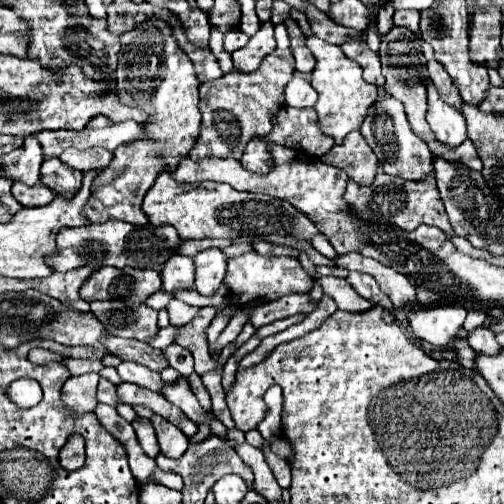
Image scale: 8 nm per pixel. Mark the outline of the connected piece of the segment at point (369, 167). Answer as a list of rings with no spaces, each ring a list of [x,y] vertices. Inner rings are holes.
[[[359,131],[349,133],[343,145],[333,145],[333,149],[325,153],[321,161],[343,169],[349,179],[359,185],[371,185],[377,175],[377,157]]]

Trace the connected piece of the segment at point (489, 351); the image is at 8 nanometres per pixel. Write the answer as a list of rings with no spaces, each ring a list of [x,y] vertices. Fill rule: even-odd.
[[[475,327],[473,331],[465,331],[461,329],[461,335],[469,341],[469,345],[479,351],[479,353],[485,353],[485,355],[493,355],[493,353],[499,353],[501,347],[499,343],[495,341],[495,335],[487,329],[487,327]]]

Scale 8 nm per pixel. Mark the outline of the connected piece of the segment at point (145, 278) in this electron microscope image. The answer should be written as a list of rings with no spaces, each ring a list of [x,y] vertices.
[[[101,267],[83,283],[79,295],[89,303],[95,299],[127,299],[129,303],[145,303],[147,297],[159,289],[161,277],[157,271]]]

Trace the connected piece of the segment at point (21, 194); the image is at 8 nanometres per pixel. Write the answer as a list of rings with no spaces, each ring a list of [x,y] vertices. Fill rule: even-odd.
[[[13,183],[11,187],[11,195],[23,205],[23,207],[43,207],[49,201],[53,201],[53,193],[49,193],[49,189],[45,189],[45,185],[21,185],[21,183]]]

